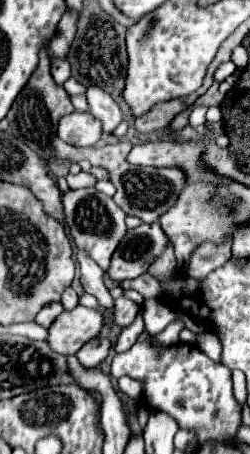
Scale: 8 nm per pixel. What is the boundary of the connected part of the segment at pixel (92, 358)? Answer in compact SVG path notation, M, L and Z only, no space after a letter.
M95 337L91 341L87 341L79 351L77 351L77 359L83 367L99 367L101 361L107 357L111 349L109 339L105 337Z

